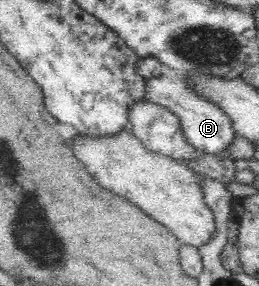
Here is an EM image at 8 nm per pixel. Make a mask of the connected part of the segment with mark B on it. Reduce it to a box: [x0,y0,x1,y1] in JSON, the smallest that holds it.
[147,72,238,157]

